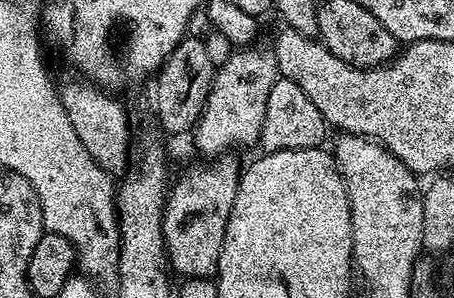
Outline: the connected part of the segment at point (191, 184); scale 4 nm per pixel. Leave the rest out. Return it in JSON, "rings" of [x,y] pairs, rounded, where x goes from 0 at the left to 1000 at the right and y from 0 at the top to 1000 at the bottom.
{"rings":[[[482,530],[471,544],[438,544],[414,577],[394,591],[394,607],[374,621],[368,678],[359,688],[359,815],[368,836],[372,886],[396,913],[403,933],[465,933],[476,923],[482,893],[482,856],[496,812],[496,758],[522,664],[531,550],[509,530]]]}

